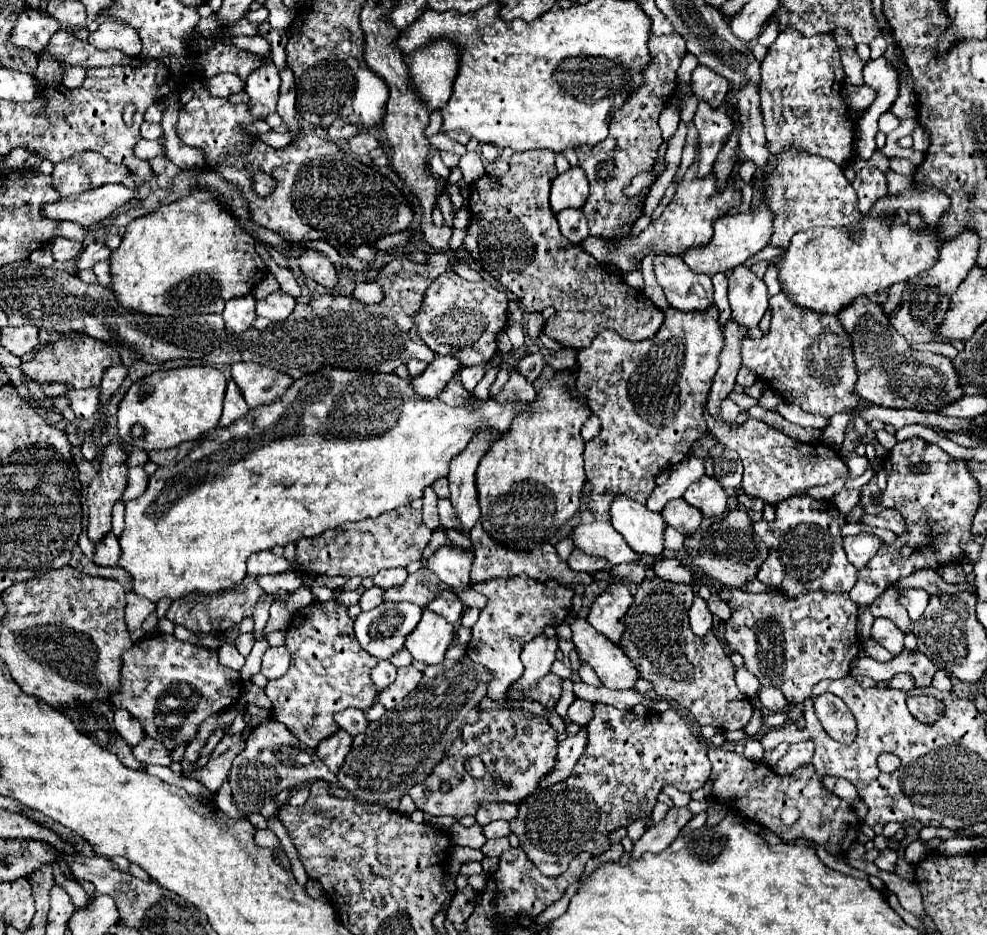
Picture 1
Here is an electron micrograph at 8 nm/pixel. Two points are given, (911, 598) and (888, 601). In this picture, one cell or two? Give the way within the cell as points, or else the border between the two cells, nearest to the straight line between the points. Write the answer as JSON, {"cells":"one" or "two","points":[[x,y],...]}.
{"cells":"two","points":[[900,592],[898,601],[900,602],[900,605],[903,605],[906,608],[907,614],[910,616],[910,619],[913,622]]}

